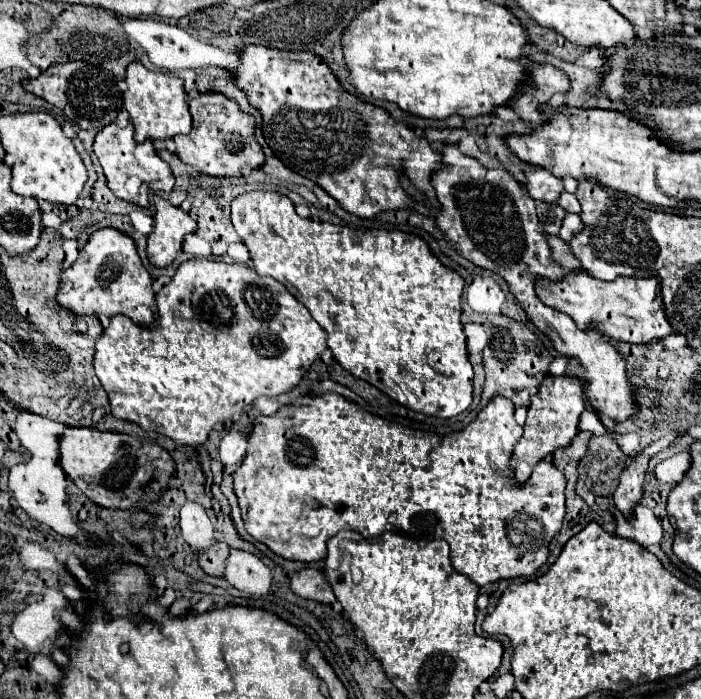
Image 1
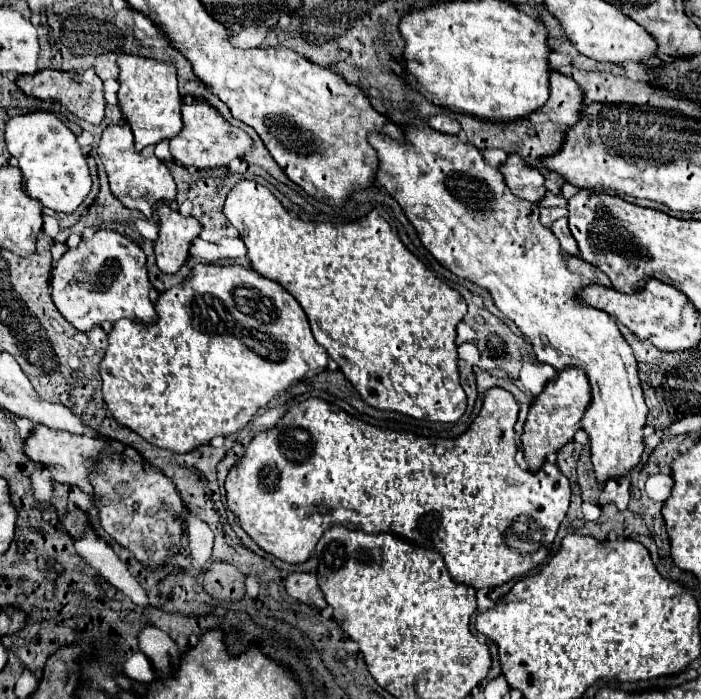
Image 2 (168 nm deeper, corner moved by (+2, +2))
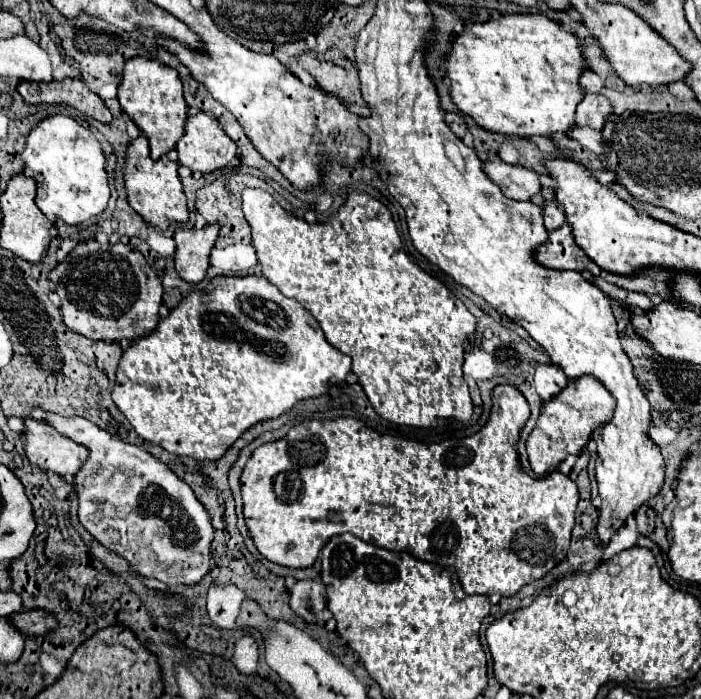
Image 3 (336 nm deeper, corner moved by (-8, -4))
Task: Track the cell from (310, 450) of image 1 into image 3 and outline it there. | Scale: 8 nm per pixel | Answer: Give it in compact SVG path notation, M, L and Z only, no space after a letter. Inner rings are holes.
M500 384L492 390L492 412L490 412L486 426L480 432L476 432L474 436L468 436L468 438L432 442L428 446L422 442L406 440L406 438L392 438L392 436L376 434L370 428L362 426L362 422L356 418L338 418L338 420L328 420L328 422L310 420L310 422L298 424L282 440L258 446L252 452L248 464L242 472L240 482L242 482L242 498L244 498L244 518L246 518L250 536L254 540L254 546L270 562L276 562L276 564L282 564L288 568L308 568L316 562L316 558L328 538L350 532L356 538L362 538L364 542L370 542L374 546L380 546L380 548L386 548L392 552L408 552L408 554L416 556L418 560L456 568L460 584L466 594L514 596L522 586L542 578L544 574L548 574L556 564L560 564L566 558L566 552L570 546L570 532L572 532L574 520L576 520L576 504L578 504L578 488L566 474L556 470L556 472L550 472L548 476L532 478L520 466L518 452L514 450L514 446L516 446L520 430L524 428L528 418L530 418L530 408L528 408L524 394L516 386Z

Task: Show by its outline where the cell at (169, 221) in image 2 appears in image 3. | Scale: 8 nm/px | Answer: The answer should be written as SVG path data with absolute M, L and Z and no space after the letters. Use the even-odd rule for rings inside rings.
M208 224L202 230L182 230L174 234L176 240L176 272L182 280L198 284L206 278L210 266L210 250L218 238L218 224Z

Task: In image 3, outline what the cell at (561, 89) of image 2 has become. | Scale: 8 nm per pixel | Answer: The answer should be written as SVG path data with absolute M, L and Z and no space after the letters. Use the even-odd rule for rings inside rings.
M584 94L584 100L576 108L578 126L590 126L594 130L602 130L608 116L612 114L612 104L602 94Z

